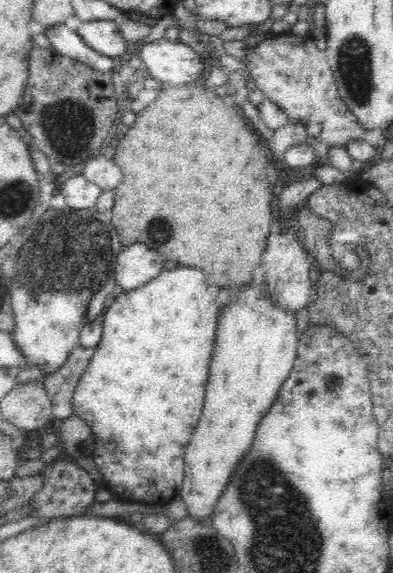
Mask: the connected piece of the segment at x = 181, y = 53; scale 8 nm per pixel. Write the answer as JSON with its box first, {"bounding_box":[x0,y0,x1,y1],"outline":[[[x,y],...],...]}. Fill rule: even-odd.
{"bounding_box":[137,37,204,85],"outline":[[[162,37],[143,44],[137,54],[142,68],[146,68],[159,85],[183,85],[203,78],[204,59],[181,42]]]}

